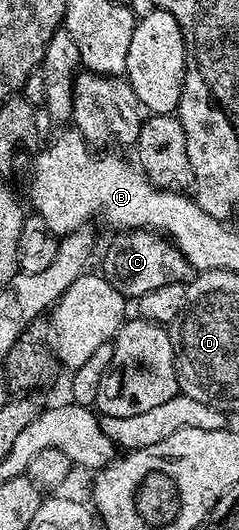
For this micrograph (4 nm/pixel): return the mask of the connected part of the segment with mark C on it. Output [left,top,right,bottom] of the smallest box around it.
[102,231,193,300]

